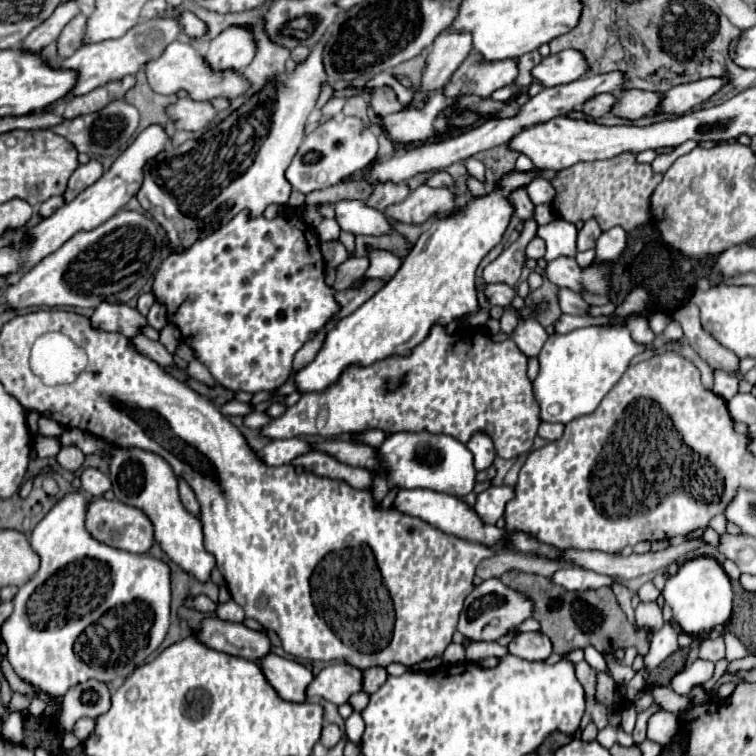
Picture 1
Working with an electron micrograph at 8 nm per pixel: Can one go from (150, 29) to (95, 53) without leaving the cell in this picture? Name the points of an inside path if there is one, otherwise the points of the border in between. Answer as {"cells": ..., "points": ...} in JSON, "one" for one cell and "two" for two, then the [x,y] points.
{"cells":"one","points":[[103,48]]}

